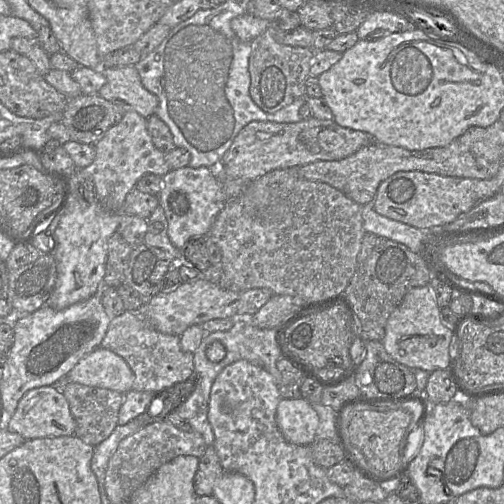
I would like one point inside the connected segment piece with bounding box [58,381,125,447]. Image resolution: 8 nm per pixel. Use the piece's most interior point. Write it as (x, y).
(95, 410)

